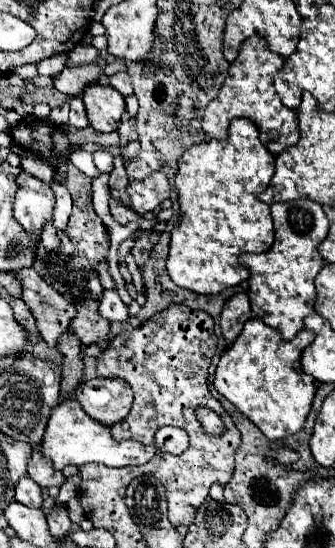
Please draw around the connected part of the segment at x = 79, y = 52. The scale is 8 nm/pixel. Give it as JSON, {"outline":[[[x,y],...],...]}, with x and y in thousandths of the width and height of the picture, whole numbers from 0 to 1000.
{"outline":[[[230,82],[218,93],[200,97],[206,108],[230,119],[248,119],[248,115],[278,115],[284,104],[290,104],[290,89],[284,86],[260,86],[260,82]]]}

